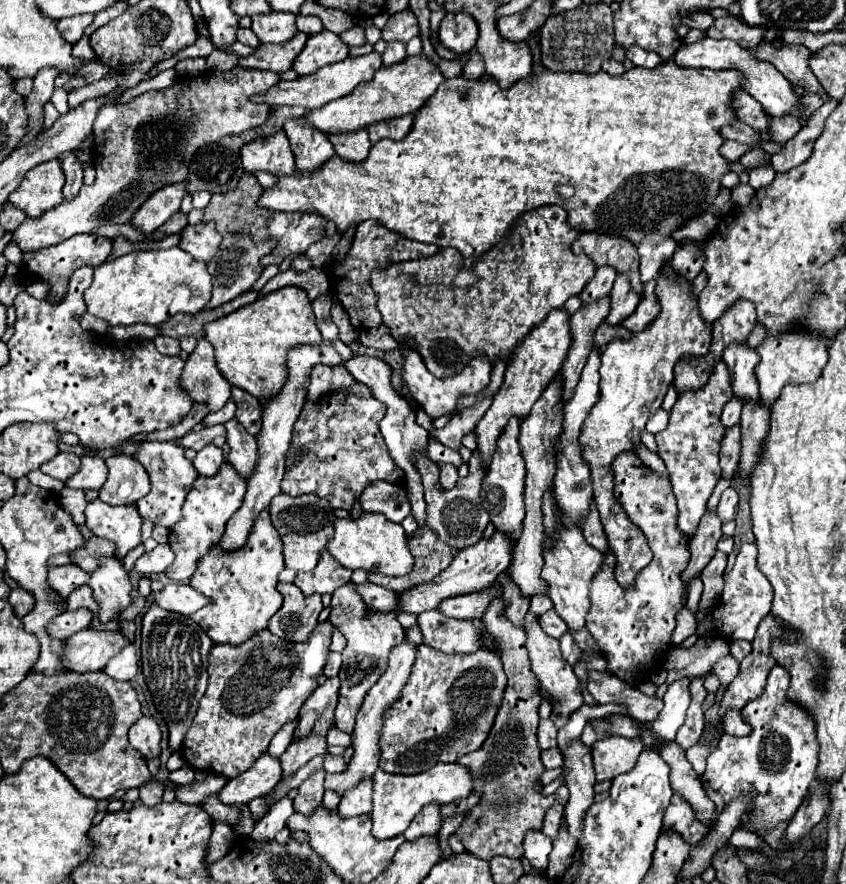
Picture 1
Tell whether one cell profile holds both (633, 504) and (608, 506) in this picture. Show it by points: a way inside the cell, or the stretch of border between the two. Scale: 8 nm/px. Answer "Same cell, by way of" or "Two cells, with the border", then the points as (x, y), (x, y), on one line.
Two cells, with the border (647, 542), (643, 532), (637, 525), (631, 523), (629, 516), (615, 497), (611, 467)

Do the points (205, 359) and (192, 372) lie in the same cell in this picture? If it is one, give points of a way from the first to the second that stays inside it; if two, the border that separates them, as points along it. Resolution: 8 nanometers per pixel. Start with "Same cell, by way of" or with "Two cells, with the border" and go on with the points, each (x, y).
Same cell, by way of (199, 367)

